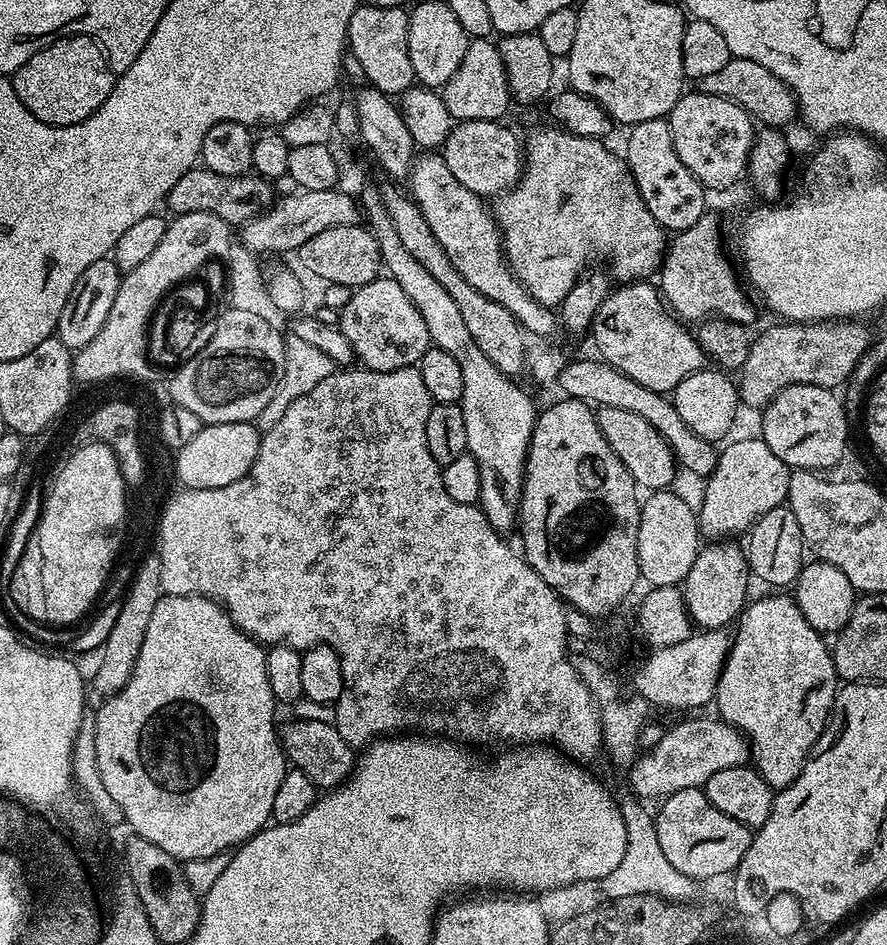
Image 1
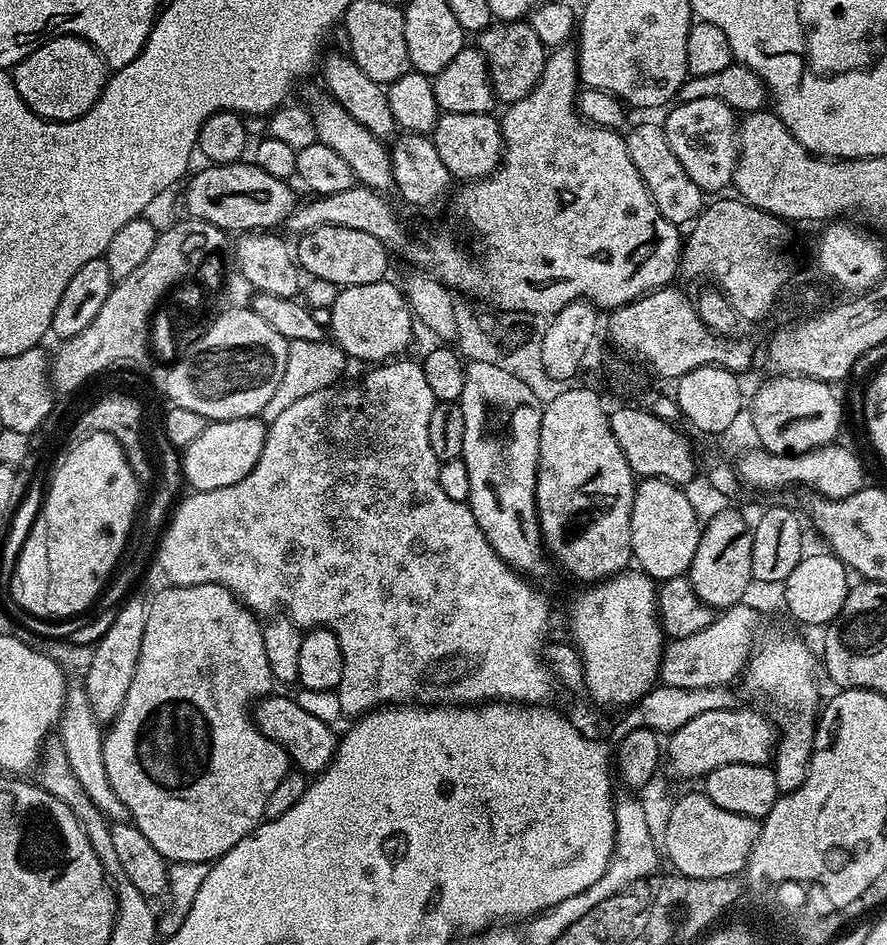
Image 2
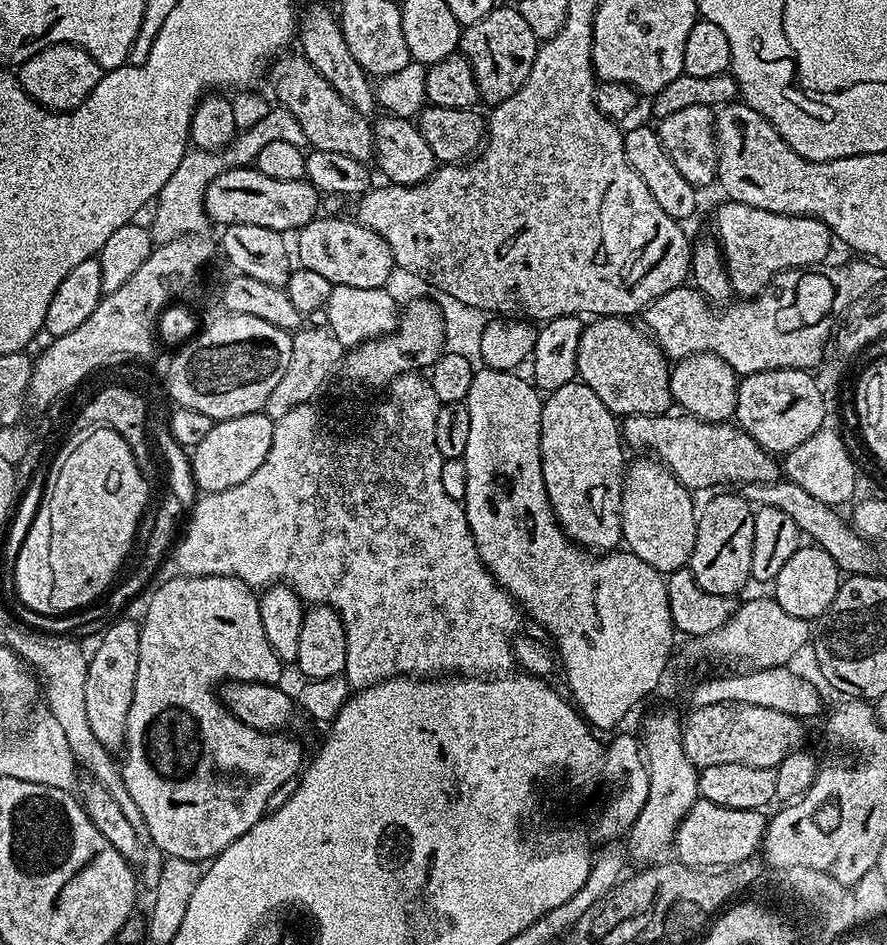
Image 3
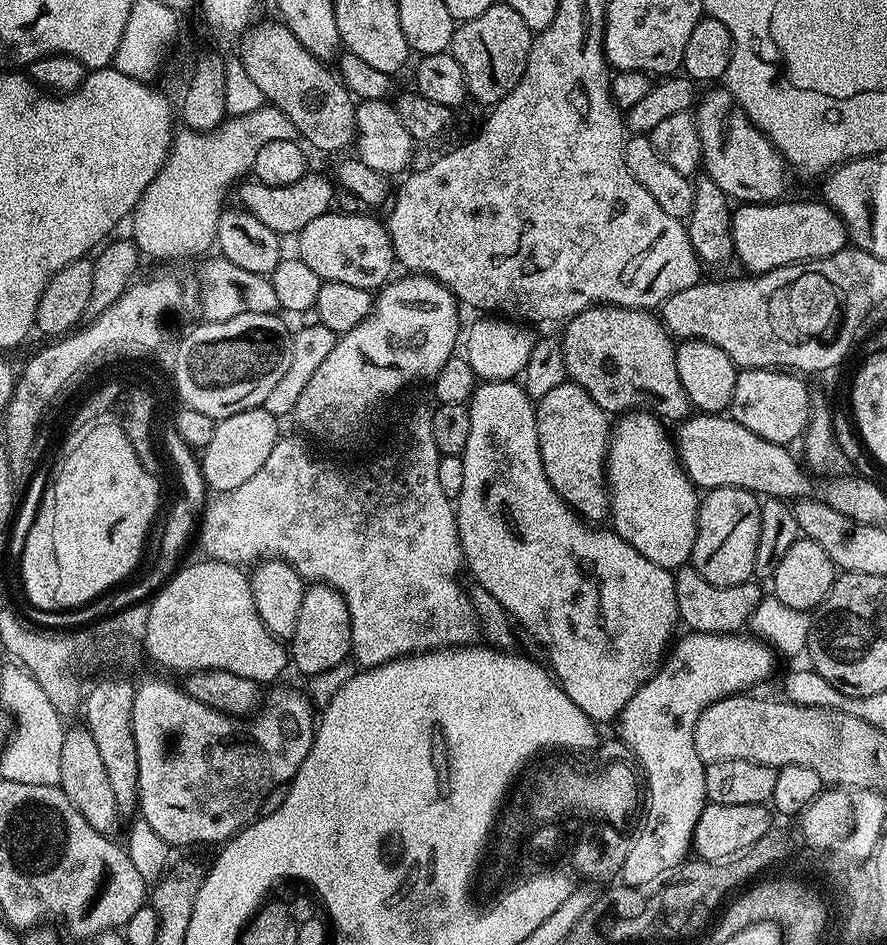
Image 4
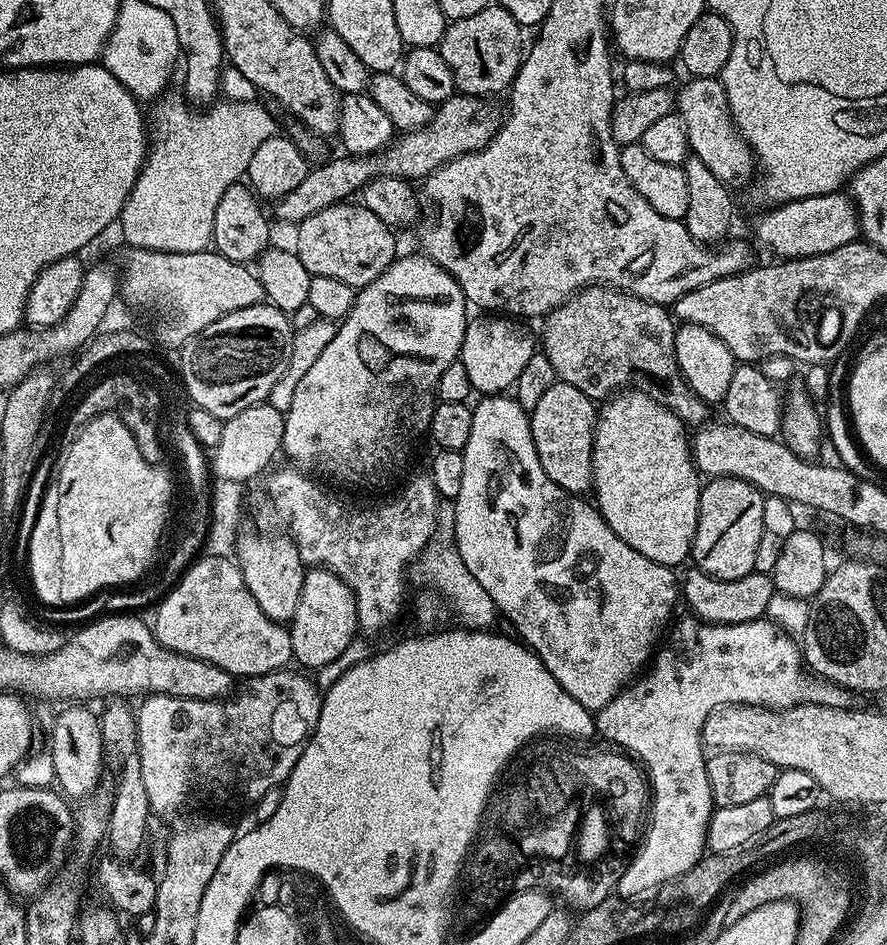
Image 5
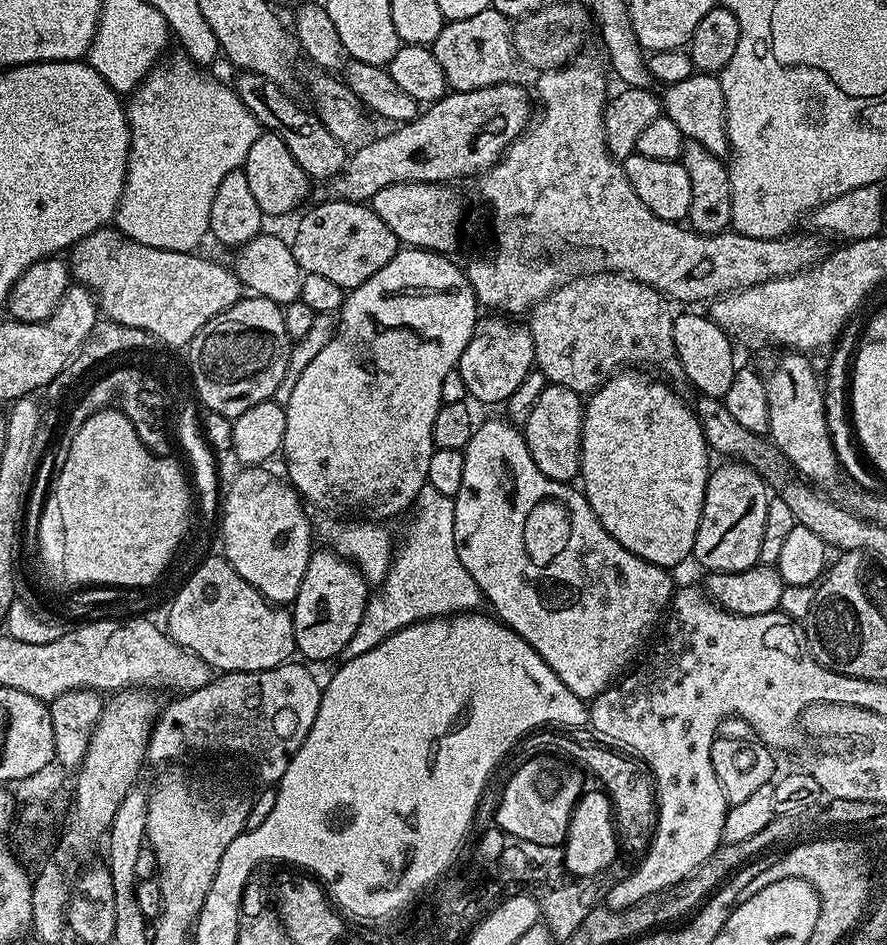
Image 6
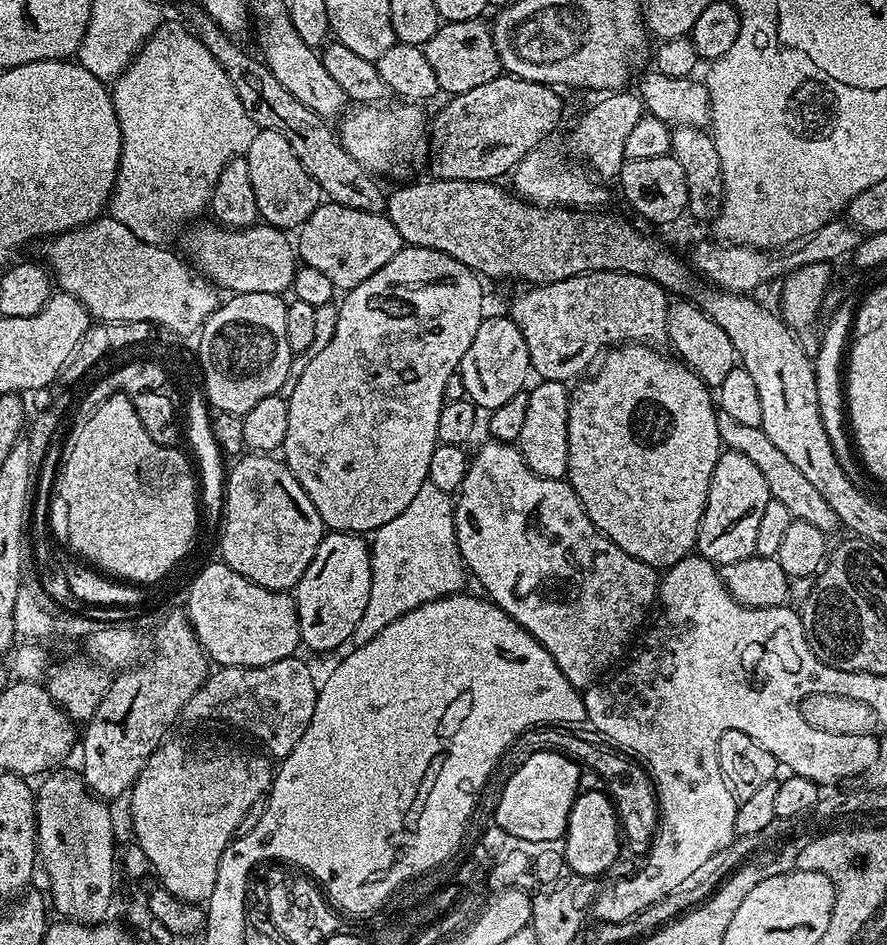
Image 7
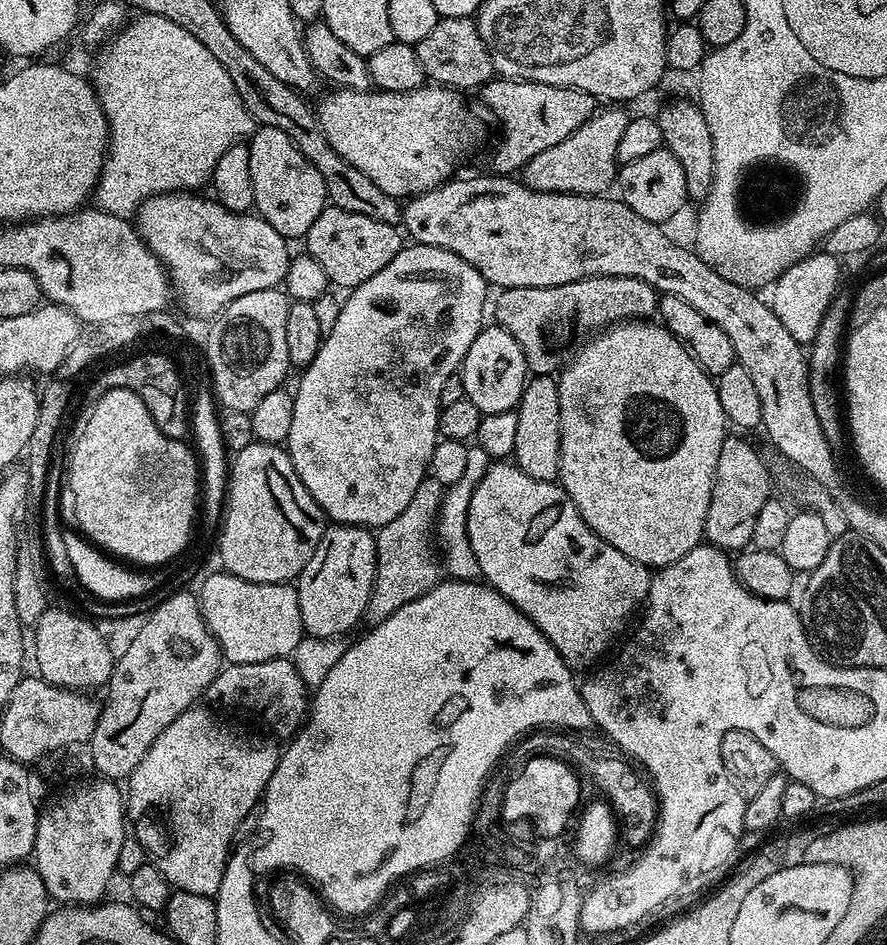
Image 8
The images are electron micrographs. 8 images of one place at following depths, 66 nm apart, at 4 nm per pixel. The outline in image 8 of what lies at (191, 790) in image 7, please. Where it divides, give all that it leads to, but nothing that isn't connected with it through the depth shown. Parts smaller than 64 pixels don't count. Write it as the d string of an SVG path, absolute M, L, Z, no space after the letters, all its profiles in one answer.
M200 707L185 710L154 738L126 781L126 806L134 806L136 800L138 822L152 822L161 816L154 822L160 844L146 852L171 887L215 897L234 848L234 832L246 814L257 811L281 749L276 748L275 739L239 732L223 724L211 707Z

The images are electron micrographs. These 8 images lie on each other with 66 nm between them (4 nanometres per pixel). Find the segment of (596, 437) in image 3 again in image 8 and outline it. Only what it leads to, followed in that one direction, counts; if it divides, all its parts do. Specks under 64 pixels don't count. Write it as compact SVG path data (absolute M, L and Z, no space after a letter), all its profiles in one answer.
M549 374L546 376L533 375L524 385L524 392L520 395L520 403L516 405L515 411L518 414L518 426L514 429L514 450L511 459L516 467L522 470L522 474L530 474L530 478L538 478L542 482L553 482L560 474L560 415L558 414L558 386L556 385L557 377Z

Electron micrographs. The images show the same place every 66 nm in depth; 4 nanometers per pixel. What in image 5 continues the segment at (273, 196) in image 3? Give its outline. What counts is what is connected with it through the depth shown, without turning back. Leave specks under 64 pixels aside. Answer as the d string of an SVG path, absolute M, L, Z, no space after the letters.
M453 94L449 100L443 100L438 105L432 113L432 120L426 126L422 126L422 130L397 135L384 151L371 156L348 156L343 158L344 160L332 160L329 164L318 165L317 168L316 165L309 167L306 178L302 178L302 183L295 190L290 190L290 194L275 201L277 218L285 220L289 226L300 224L306 218L310 218L310 214L318 214L318 210L326 210L335 204L345 203L351 197L348 196L351 192L359 193L376 176L398 176L409 182L423 181L425 176L438 170L446 162L458 158L464 152L482 150L490 143L502 123L502 108L496 103L497 101L492 98Z

